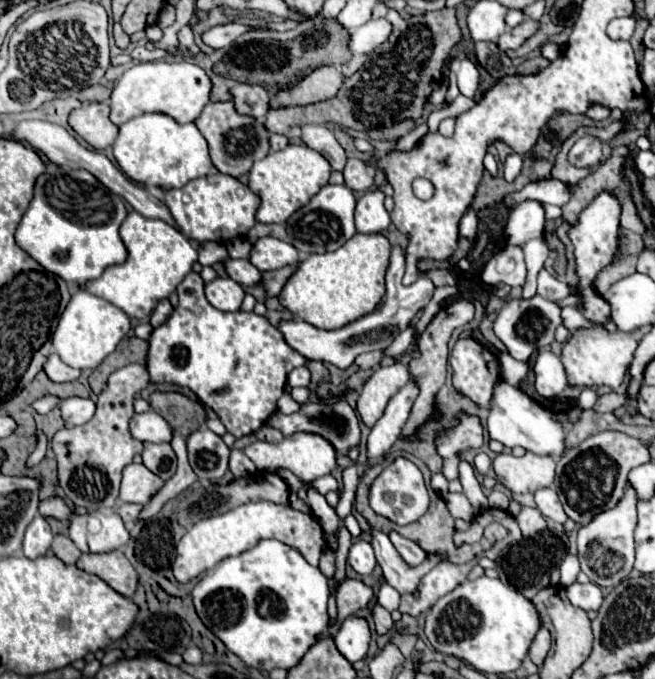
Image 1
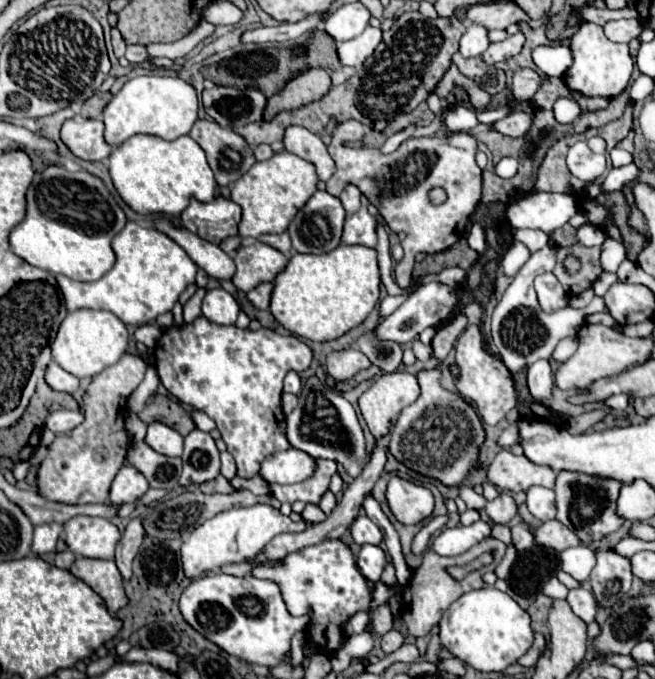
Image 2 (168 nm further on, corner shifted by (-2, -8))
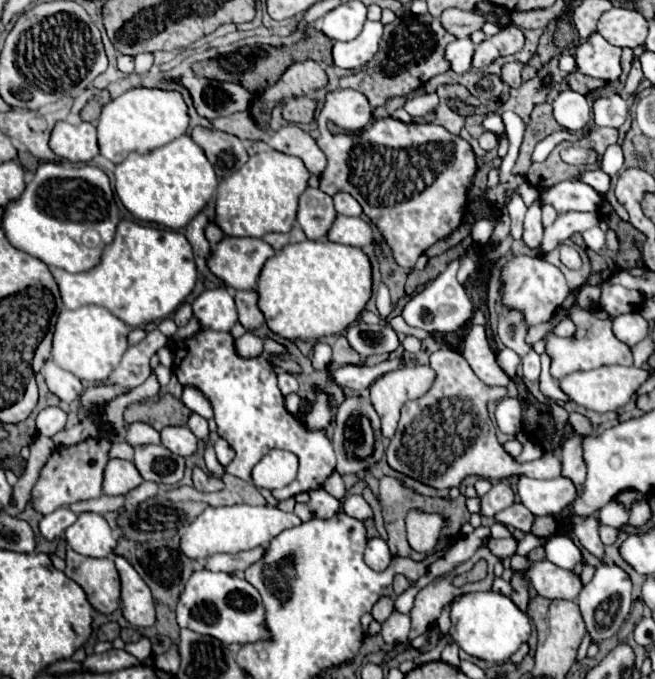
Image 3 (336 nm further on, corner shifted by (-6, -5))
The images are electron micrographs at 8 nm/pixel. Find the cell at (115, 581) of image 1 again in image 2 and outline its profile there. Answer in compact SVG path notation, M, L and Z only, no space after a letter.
M79 557L69 571L77 579L85 581L95 593L99 593L111 613L117 613L121 607L129 603L123 587L123 577L119 577L115 561Z

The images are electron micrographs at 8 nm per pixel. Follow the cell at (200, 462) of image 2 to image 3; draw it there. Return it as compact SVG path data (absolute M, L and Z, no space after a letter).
M191 414L189 420L187 420L187 426L189 430L199 438L199 440L207 440L207 434L209 434L209 426L207 426L207 420L199 414Z

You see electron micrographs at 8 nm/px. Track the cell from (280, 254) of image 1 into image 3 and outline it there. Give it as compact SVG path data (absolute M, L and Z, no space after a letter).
M223 236L207 256L209 270L229 288L255 290L259 272L275 250L261 238Z

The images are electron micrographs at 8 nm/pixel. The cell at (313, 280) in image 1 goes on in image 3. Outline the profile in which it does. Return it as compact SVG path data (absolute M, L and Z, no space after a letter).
M299 242L283 246L281 252L271 256L257 282L259 310L263 310L269 330L287 340L321 340L329 334L341 334L351 322L359 318L367 300L371 298L371 264L369 258L353 246L335 242Z

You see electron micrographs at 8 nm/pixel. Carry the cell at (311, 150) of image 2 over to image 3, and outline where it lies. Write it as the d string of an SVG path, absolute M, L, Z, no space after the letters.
M287 124L287 126L281 126L279 130L275 130L269 136L267 144L273 150L301 158L305 168L315 176L319 176L325 170L325 164L327 164L325 154L319 150L317 142L295 124Z

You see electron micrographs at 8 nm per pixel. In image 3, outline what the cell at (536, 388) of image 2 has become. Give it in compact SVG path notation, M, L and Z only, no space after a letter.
M529 350L529 352L521 358L521 366L523 366L523 378L525 378L525 380L539 380L539 372L541 372L539 354L535 354L533 350Z

